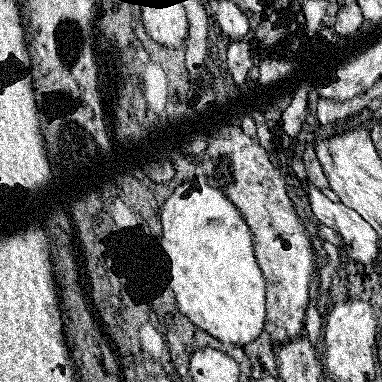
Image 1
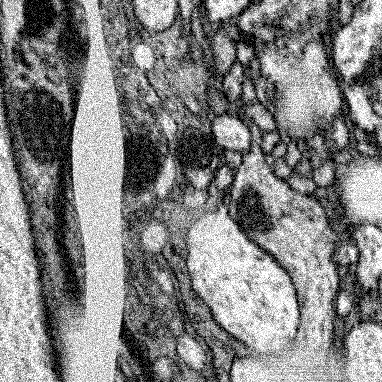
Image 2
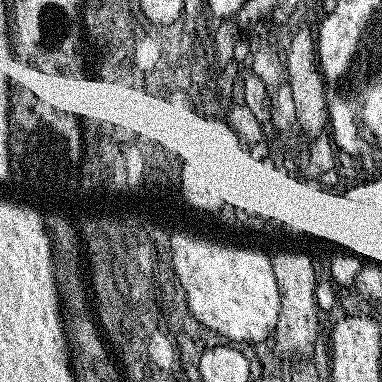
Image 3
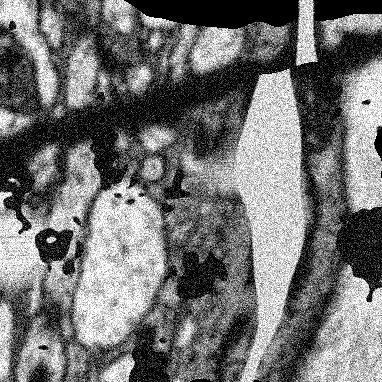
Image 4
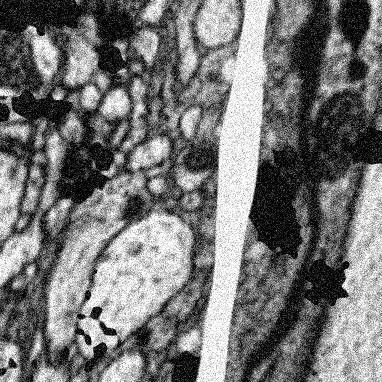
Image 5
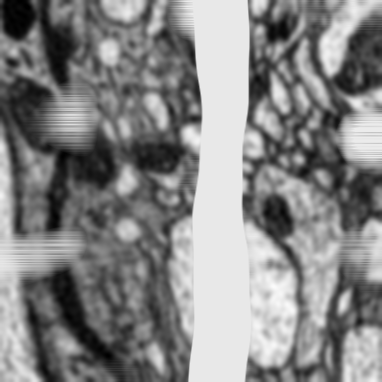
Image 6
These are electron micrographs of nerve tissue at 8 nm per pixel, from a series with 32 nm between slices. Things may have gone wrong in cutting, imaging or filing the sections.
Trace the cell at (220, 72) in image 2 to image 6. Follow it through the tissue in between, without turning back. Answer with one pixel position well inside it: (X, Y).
(262, 33)

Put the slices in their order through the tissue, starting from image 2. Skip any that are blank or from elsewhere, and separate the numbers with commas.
2, 3, 6, 1, 5, 4

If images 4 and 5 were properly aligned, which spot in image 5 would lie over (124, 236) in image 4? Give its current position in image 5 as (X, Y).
(146, 253)

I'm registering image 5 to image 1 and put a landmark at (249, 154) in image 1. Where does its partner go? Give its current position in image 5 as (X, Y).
(106, 194)

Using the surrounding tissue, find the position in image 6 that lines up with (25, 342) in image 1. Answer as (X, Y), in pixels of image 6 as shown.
(3, 376)

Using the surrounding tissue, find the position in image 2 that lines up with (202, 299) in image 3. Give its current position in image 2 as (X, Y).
(227, 314)

